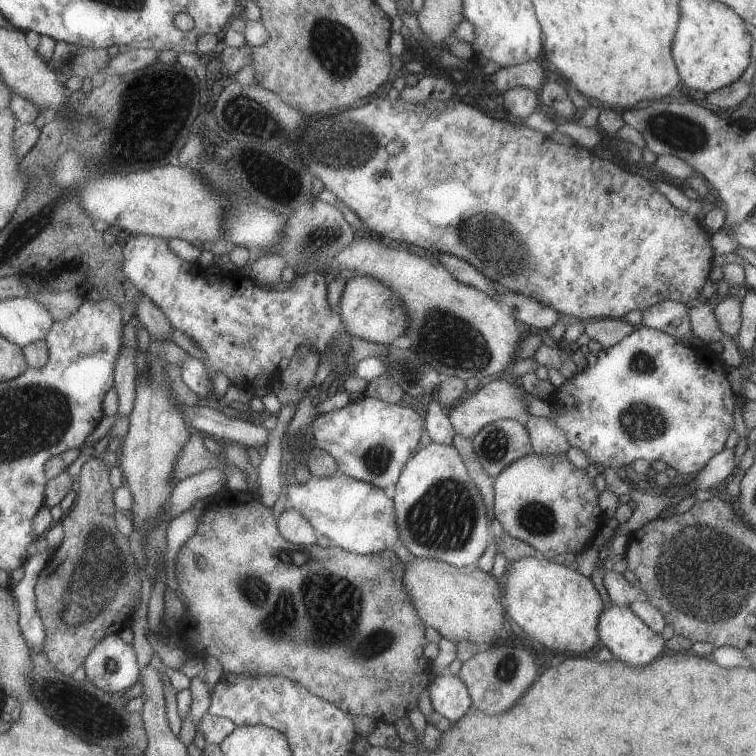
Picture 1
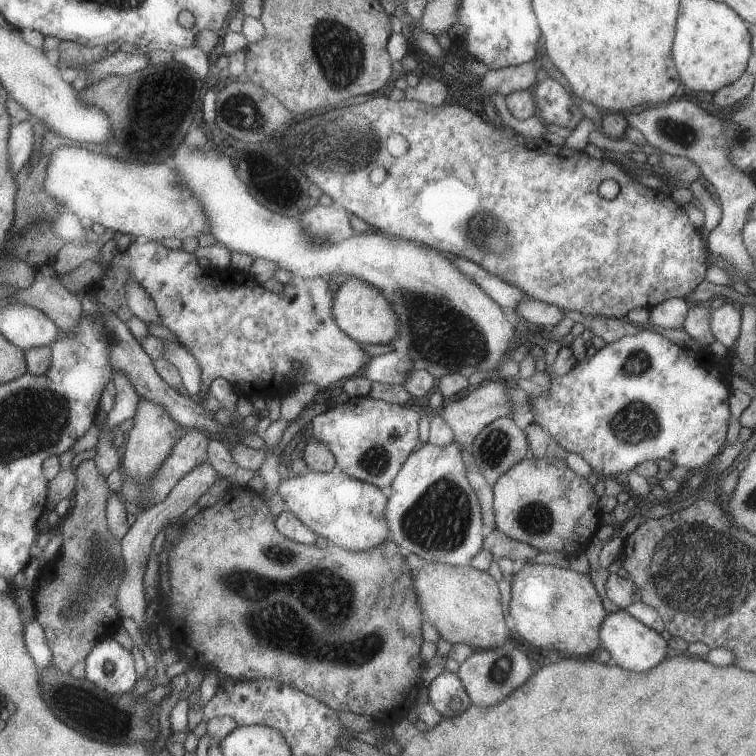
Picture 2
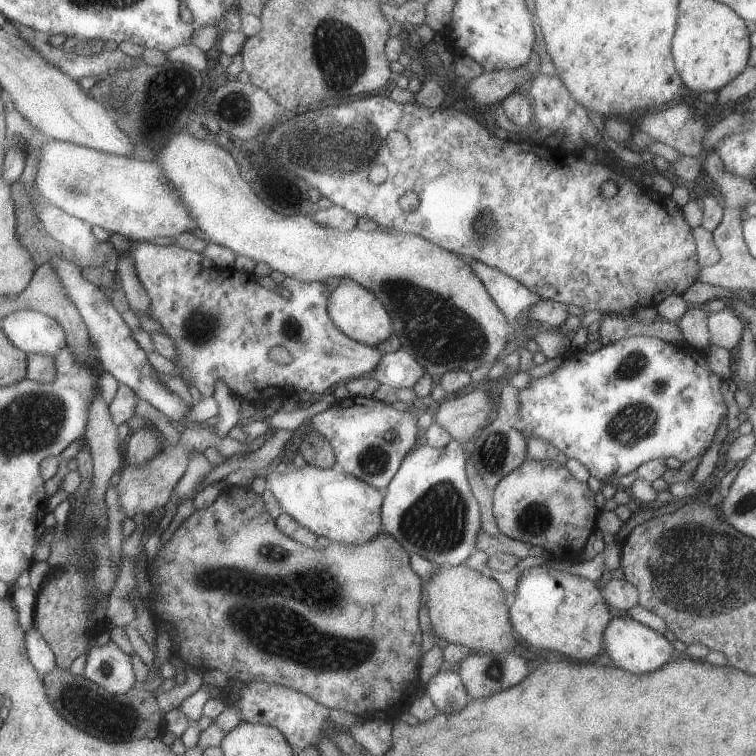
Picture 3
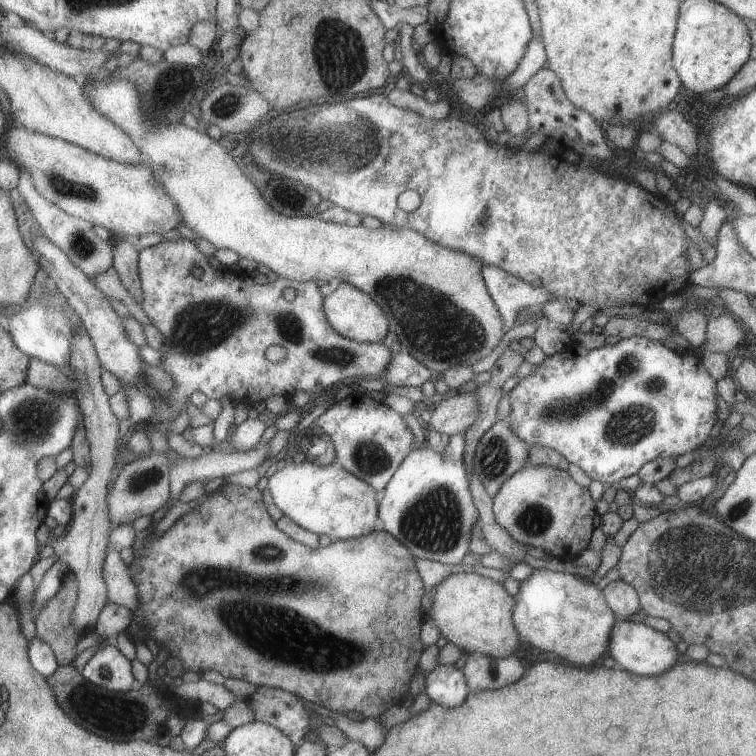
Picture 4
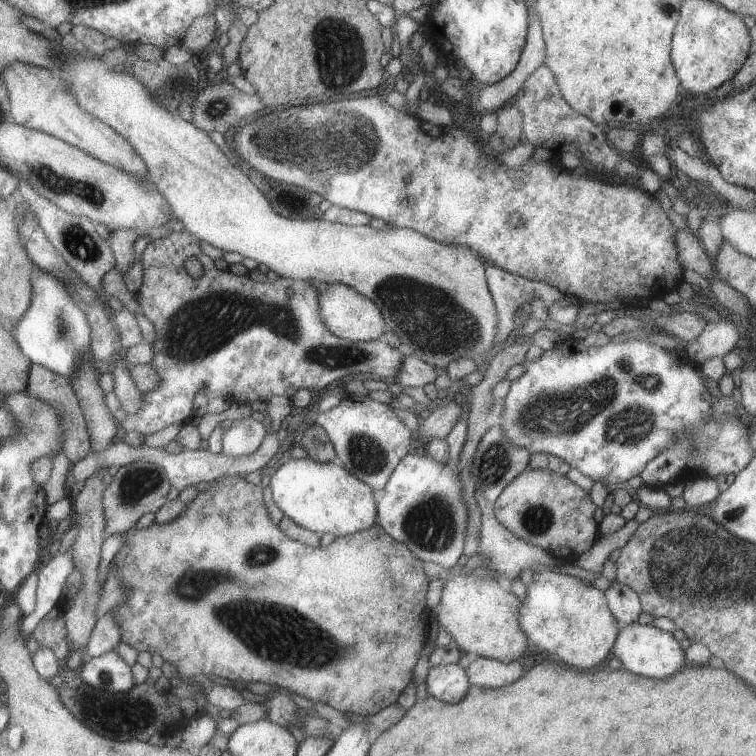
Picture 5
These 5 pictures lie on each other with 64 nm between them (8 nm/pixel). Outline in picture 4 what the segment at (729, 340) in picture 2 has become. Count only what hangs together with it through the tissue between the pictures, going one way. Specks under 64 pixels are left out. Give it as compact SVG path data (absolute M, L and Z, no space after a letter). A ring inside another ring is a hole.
M729 314L709 316L705 326L705 342L695 353L702 357L707 352L719 352L721 354L730 352L743 340L743 332L738 320Z

